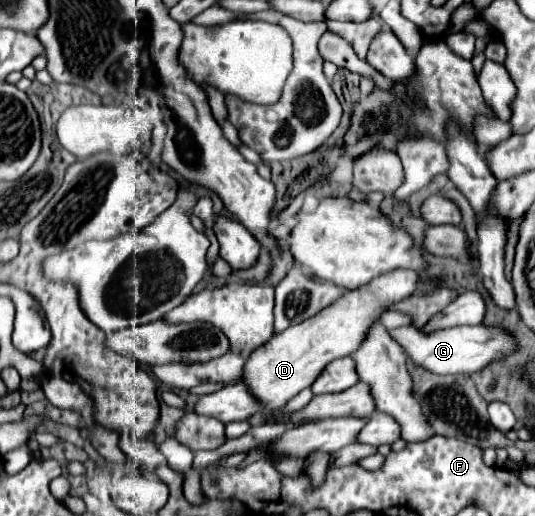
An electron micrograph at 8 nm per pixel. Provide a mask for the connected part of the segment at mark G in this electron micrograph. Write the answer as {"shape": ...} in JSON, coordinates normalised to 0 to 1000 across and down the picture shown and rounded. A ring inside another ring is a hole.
{"shape":[[[772,630],[742,634],[727,641],[731,653],[753,672],[761,692],[772,700],[772,707],[783,707],[813,727],[858,727],[858,723],[888,723],[914,707],[918,700],[955,688],[963,669],[959,657],[933,638],[888,630],[888,634],[843,634],[843,638],[821,638],[794,645]]]}

